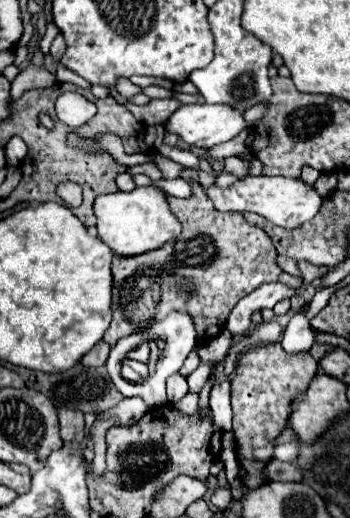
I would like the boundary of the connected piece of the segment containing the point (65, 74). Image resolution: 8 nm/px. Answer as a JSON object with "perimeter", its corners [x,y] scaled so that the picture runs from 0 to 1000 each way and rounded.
{"perimeter":[[[171,120],[163,125],[157,145],[171,158],[197,158],[229,170],[257,172],[257,160],[251,156],[223,147],[209,137],[200,137],[191,129],[183,129]]]}

